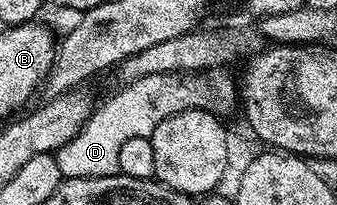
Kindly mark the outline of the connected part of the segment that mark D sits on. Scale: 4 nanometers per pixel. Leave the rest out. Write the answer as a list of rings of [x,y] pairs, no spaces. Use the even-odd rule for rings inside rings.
[[[228,72],[221,73],[216,90],[207,82],[207,77],[199,73],[170,73],[142,76],[128,85],[121,85],[117,94],[112,94],[104,103],[93,109],[91,117],[70,140],[57,150],[56,163],[64,178],[93,178],[94,176],[114,176],[120,173],[118,155],[125,140],[133,136],[151,138],[154,128],[178,112],[197,108],[218,108],[228,112],[238,106],[238,82]]]

